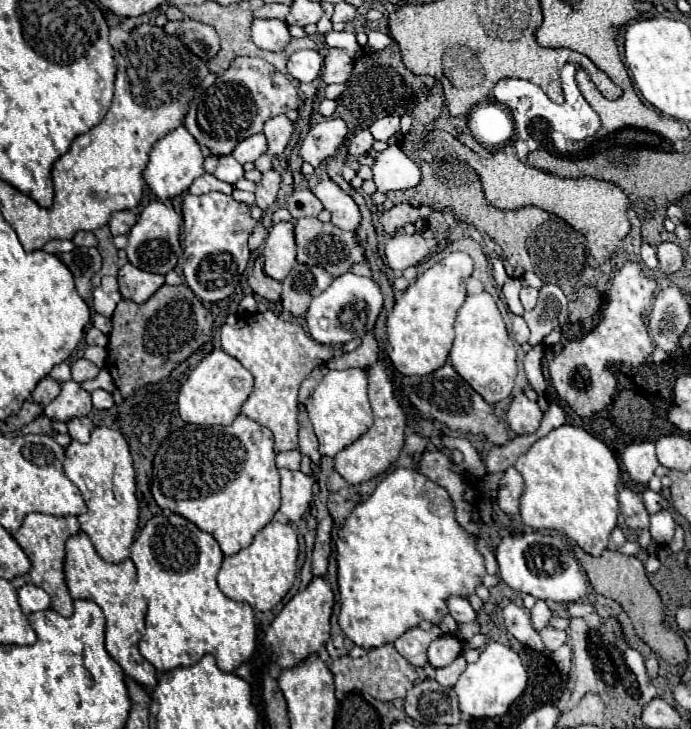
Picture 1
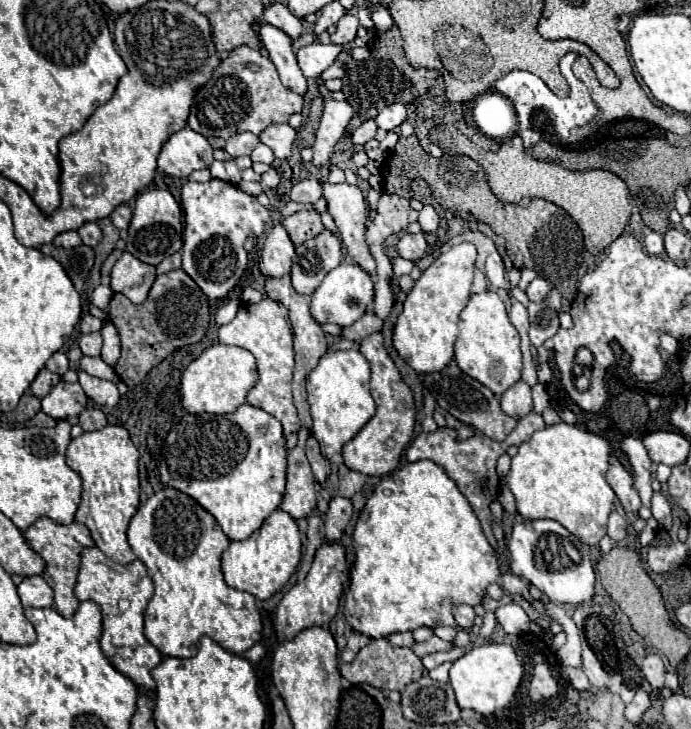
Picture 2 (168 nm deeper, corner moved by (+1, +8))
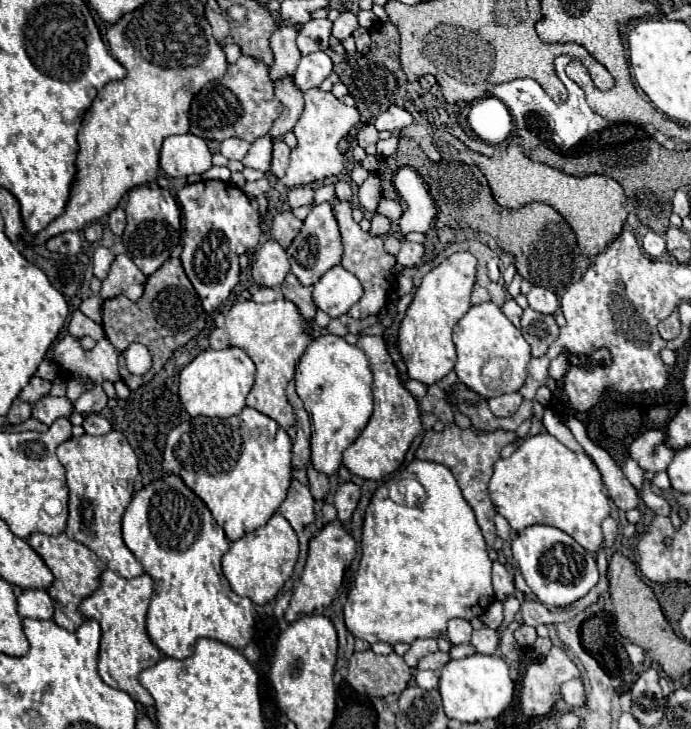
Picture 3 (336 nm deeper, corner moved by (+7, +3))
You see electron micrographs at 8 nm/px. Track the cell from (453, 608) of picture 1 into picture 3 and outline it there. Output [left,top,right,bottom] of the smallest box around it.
[447,619,471,645]

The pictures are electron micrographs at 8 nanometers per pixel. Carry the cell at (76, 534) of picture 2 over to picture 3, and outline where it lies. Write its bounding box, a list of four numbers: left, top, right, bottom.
[27,533,105,631]

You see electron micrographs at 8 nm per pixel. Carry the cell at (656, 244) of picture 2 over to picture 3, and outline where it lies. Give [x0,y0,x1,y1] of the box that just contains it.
[643,231,665,257]

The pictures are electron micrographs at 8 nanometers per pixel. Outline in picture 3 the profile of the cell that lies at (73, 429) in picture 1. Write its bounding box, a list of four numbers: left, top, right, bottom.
[83,413,111,435]

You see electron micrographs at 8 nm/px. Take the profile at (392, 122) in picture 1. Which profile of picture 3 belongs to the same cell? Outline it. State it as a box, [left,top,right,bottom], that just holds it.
[373,105,413,133]

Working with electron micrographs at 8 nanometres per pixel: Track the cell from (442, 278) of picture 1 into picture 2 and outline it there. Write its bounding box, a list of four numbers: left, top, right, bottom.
[393,244,477,374]

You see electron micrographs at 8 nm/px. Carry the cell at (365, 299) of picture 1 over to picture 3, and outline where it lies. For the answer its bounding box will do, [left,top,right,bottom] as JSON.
[313,265,363,317]

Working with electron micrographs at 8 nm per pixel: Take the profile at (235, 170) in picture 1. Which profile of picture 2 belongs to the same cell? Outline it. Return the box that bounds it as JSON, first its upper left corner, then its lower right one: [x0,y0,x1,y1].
[209,160,241,184]

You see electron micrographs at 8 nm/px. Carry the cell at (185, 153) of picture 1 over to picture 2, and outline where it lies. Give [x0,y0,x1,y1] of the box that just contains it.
[159,126,213,178]

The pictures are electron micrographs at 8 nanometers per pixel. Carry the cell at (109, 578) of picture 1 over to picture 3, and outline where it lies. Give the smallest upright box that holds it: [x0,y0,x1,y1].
[79,569,161,705]

